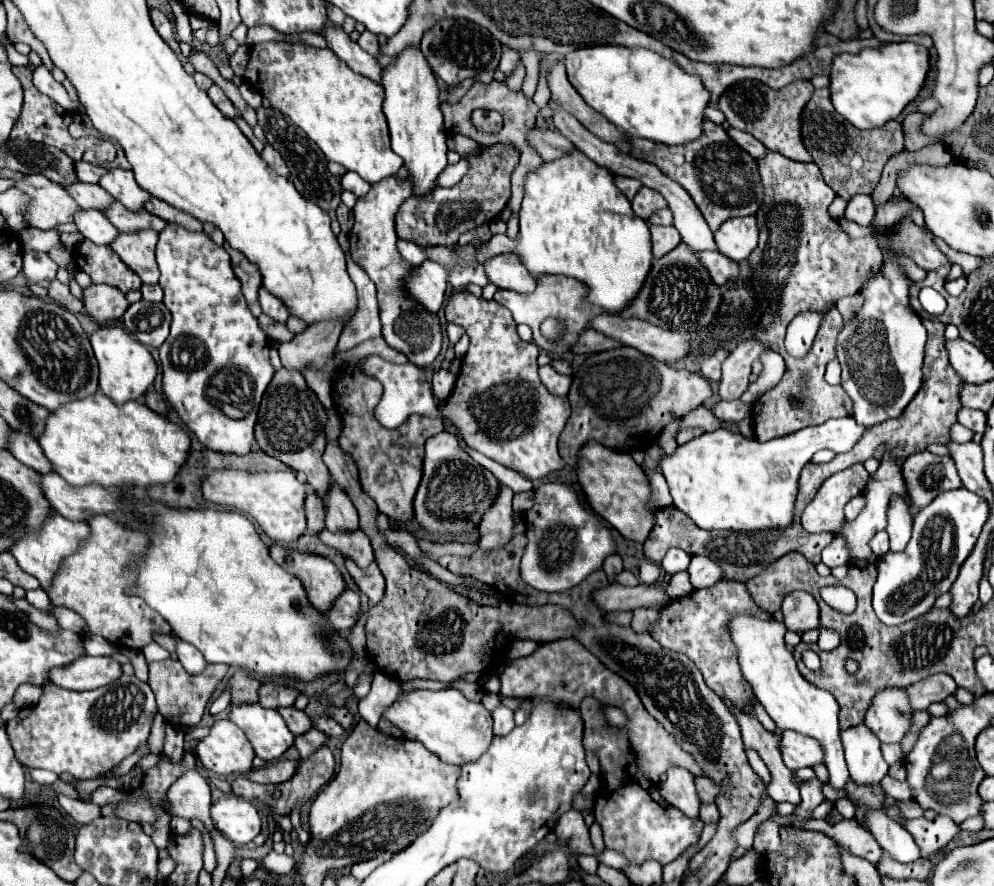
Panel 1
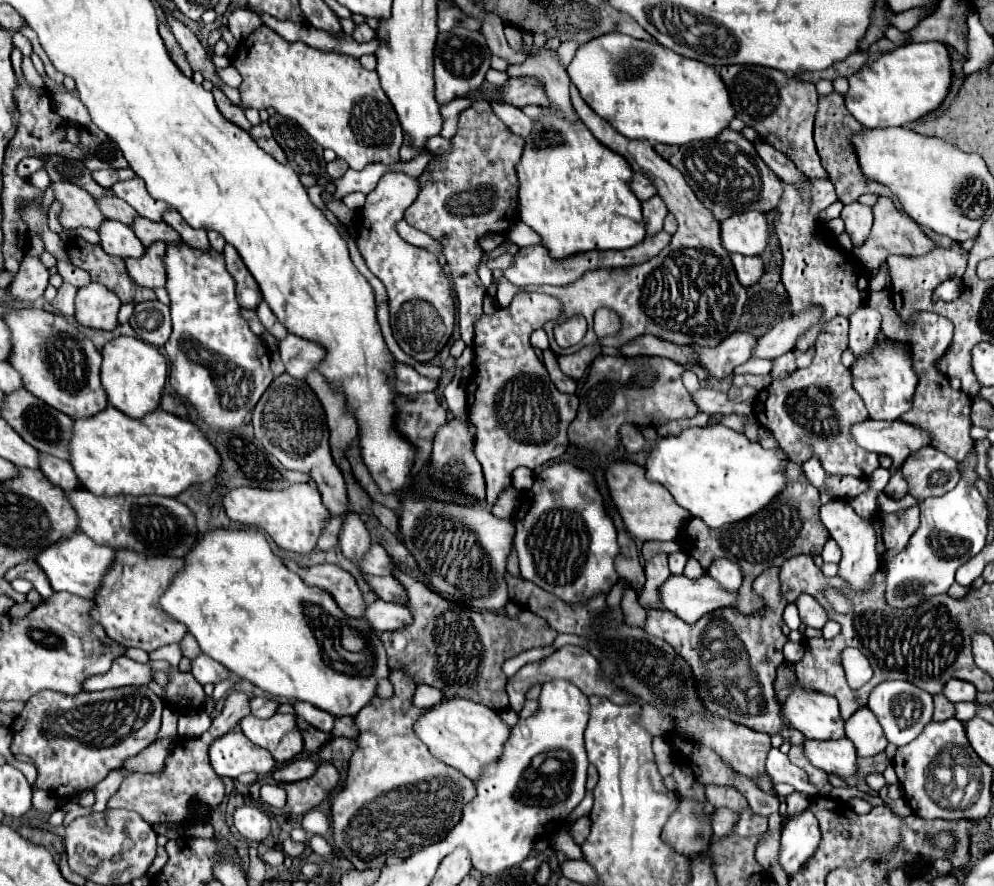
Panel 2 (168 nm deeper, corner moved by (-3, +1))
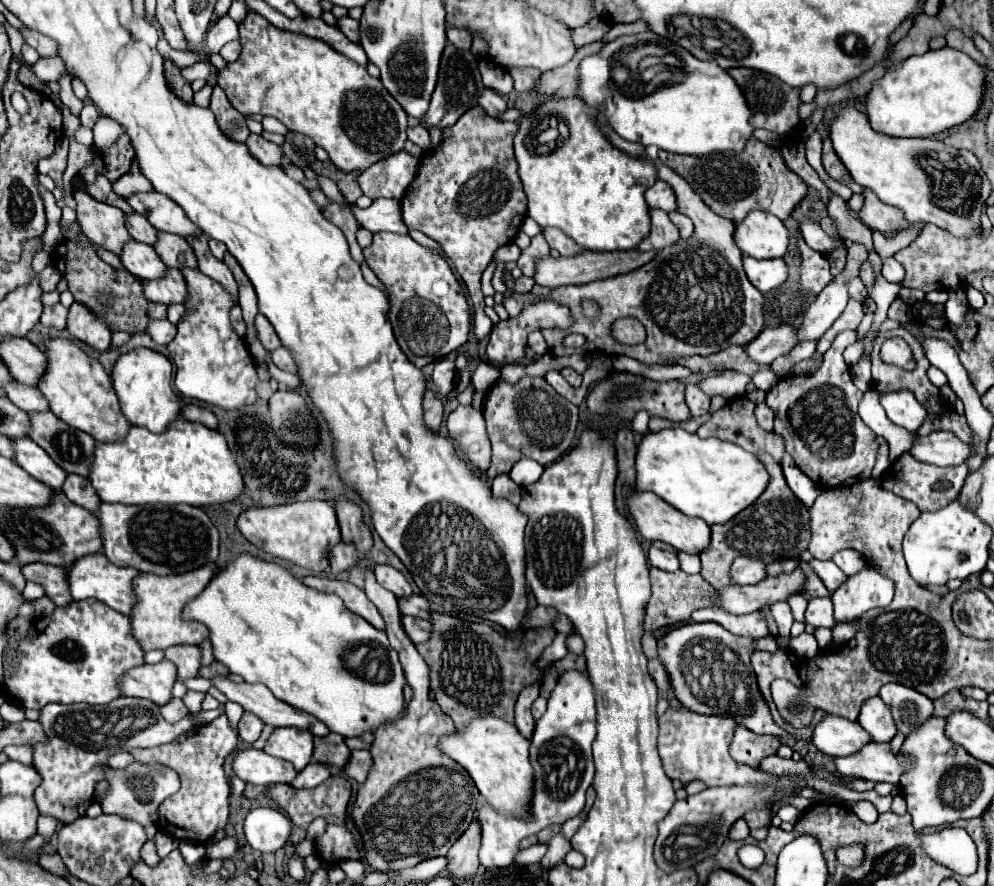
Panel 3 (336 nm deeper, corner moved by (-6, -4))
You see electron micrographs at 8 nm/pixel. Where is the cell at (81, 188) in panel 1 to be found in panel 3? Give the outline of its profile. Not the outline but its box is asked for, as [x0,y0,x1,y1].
[126,212,158,244]

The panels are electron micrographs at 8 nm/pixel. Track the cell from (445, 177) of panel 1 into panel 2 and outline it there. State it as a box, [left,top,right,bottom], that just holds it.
[357,171,455,361]

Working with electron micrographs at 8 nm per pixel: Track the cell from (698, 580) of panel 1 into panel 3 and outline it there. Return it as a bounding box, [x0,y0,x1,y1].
[732,556,766,586]

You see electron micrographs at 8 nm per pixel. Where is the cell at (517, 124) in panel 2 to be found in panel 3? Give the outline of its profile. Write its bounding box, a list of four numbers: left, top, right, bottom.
[478,88,506,118]

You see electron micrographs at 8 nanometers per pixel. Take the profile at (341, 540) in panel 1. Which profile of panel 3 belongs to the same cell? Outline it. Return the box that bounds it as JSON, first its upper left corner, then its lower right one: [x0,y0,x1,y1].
[374,566,412,598]

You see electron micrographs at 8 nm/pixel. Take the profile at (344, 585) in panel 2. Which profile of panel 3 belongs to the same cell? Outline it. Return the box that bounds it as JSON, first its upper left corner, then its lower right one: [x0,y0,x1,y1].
[302,576,384,630]

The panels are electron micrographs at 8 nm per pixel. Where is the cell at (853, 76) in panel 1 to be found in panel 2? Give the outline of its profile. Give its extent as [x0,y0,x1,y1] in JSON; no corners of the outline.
[845,43,951,129]

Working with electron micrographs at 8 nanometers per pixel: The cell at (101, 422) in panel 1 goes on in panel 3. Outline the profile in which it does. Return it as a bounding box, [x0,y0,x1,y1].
[90,420,244,506]

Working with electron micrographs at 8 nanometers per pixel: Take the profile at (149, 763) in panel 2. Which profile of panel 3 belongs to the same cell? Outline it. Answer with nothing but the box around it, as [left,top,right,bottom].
[108,752,136,768]

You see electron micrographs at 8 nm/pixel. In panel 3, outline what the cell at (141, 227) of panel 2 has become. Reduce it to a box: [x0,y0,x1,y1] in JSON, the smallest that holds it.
[154,234,198,268]

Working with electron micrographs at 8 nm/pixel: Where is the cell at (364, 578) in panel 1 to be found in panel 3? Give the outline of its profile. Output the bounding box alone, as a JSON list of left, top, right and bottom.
[400,596,432,620]

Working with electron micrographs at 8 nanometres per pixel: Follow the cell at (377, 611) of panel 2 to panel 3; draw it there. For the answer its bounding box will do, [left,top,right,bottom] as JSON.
[402,616,432,644]

